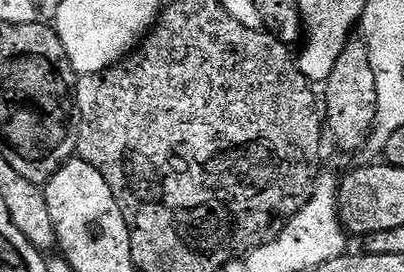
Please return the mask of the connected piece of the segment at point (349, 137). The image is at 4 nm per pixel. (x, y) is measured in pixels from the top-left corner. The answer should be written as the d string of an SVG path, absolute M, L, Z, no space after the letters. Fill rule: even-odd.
M352 37L344 45L336 61L336 69L326 78L324 84L324 123L328 135L335 139L346 151L358 151L365 148L374 131L374 122L378 112L376 97L376 73L372 69L372 57L366 48L366 40Z

